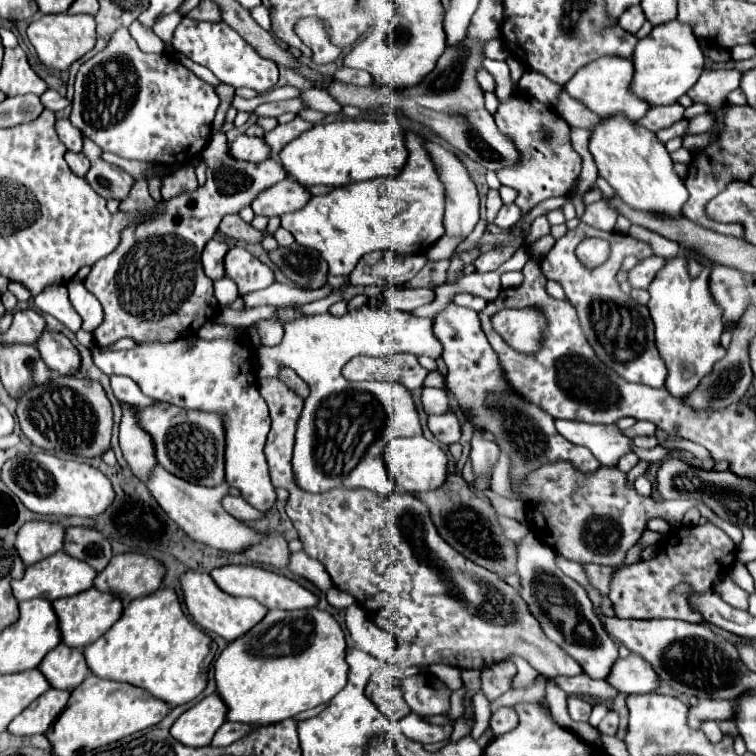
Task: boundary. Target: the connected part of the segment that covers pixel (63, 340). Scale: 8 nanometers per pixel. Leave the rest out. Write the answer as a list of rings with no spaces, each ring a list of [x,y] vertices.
[[[44,330],[44,334],[36,342],[36,348],[40,350],[40,356],[46,362],[46,366],[58,372],[60,376],[80,374],[80,352],[64,334]]]

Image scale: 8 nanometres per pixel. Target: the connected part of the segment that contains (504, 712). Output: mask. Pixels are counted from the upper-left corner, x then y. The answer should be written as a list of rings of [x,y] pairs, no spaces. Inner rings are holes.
[[[502,706],[490,716],[490,728],[494,736],[510,732],[514,726],[518,726],[518,714],[512,710],[512,706]]]

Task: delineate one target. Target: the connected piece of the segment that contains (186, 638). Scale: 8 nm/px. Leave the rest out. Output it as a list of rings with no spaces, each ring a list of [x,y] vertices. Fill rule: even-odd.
[[[170,588],[128,602],[118,622],[84,648],[88,668],[96,676],[144,688],[170,708],[188,704],[204,692],[214,654],[212,638],[188,620],[176,592]]]

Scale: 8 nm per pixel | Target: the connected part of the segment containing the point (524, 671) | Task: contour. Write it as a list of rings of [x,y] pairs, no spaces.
[[[510,658],[514,664],[516,664],[516,668],[518,668],[518,672],[516,672],[516,676],[512,678],[512,688],[528,688],[528,686],[532,686],[534,684],[534,680],[538,678],[538,672],[534,672],[534,668],[530,666],[530,664],[526,664],[522,658]]]

